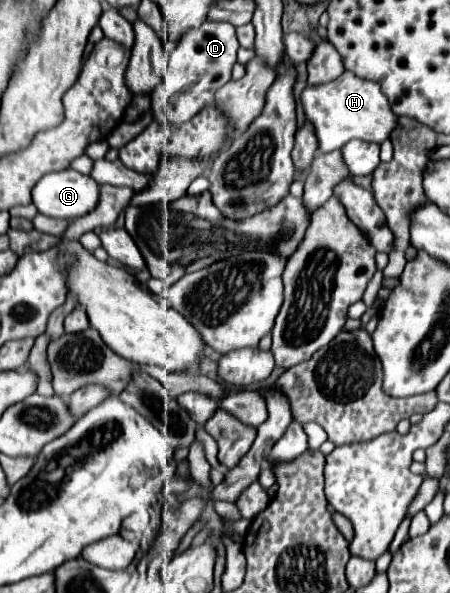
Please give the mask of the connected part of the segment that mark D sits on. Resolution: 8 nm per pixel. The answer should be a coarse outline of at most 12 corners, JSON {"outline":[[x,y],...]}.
{"outline":[[206,21],[168,55],[154,121],[184,125],[236,63],[236,29]]}

